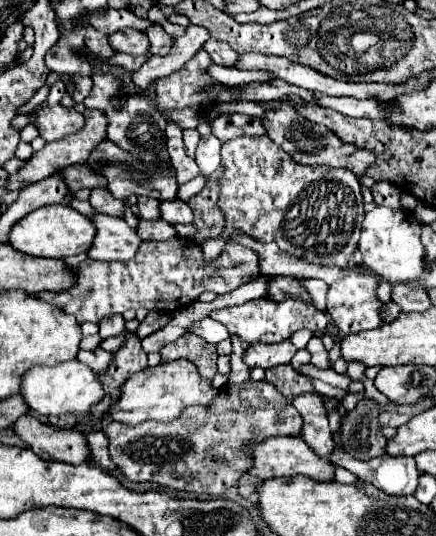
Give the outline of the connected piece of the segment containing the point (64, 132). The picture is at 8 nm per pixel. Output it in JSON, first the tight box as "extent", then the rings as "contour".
{"extent":[31,81,85,143],"contour":[[[56,81],[50,87],[47,99],[31,113],[31,123],[39,129],[39,137],[43,137],[47,143],[77,133],[77,129],[85,125],[81,113],[77,113],[75,109],[65,109],[61,105],[61,99],[66,93],[64,82]]]}

